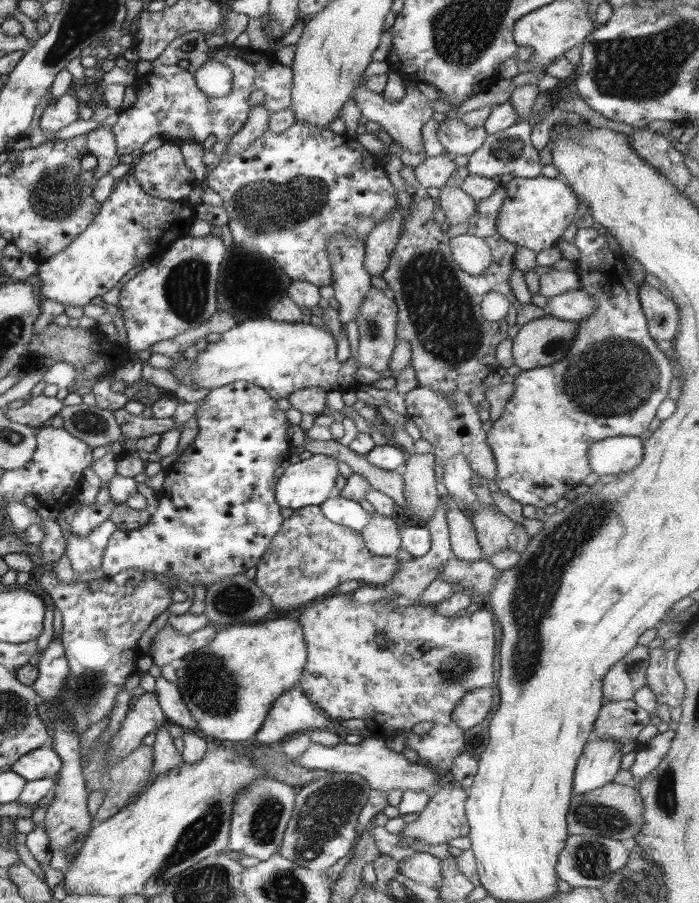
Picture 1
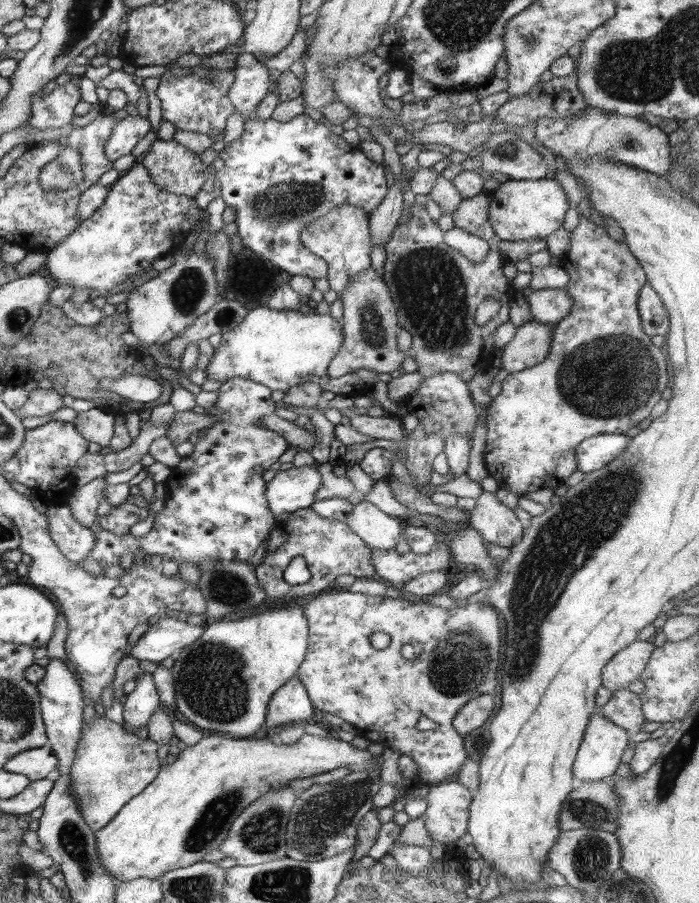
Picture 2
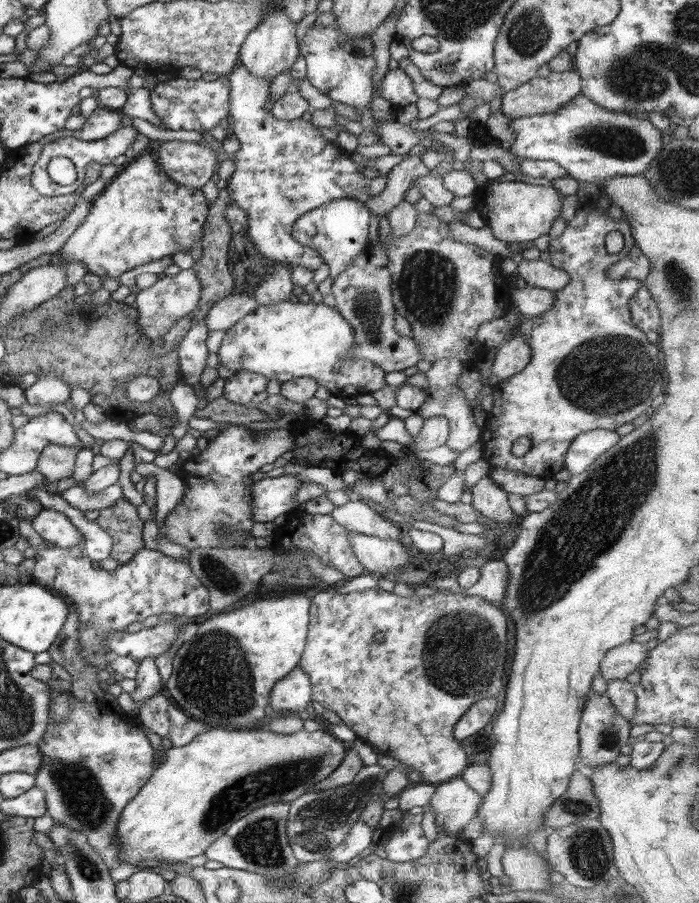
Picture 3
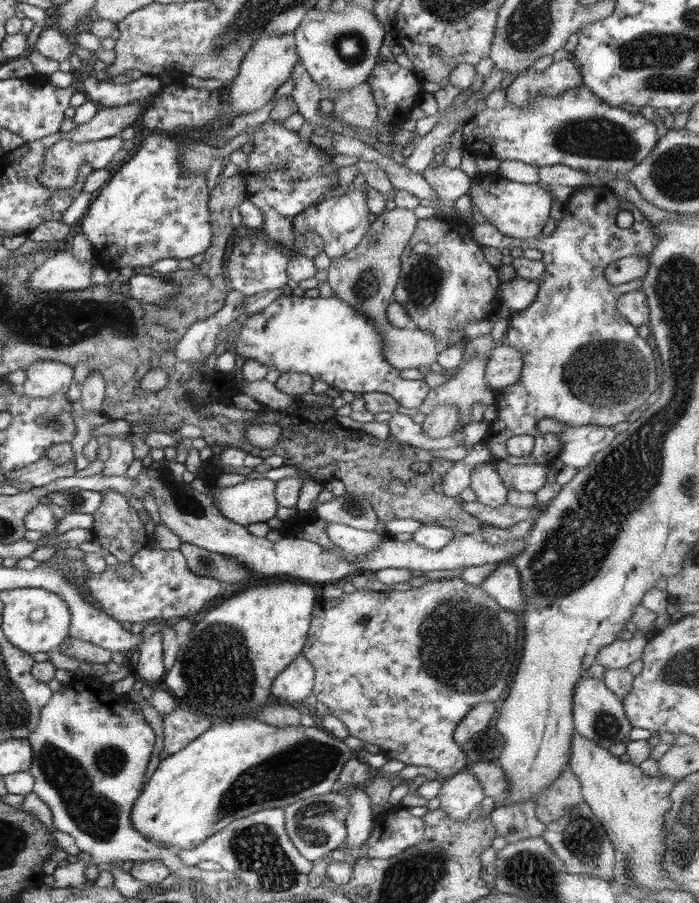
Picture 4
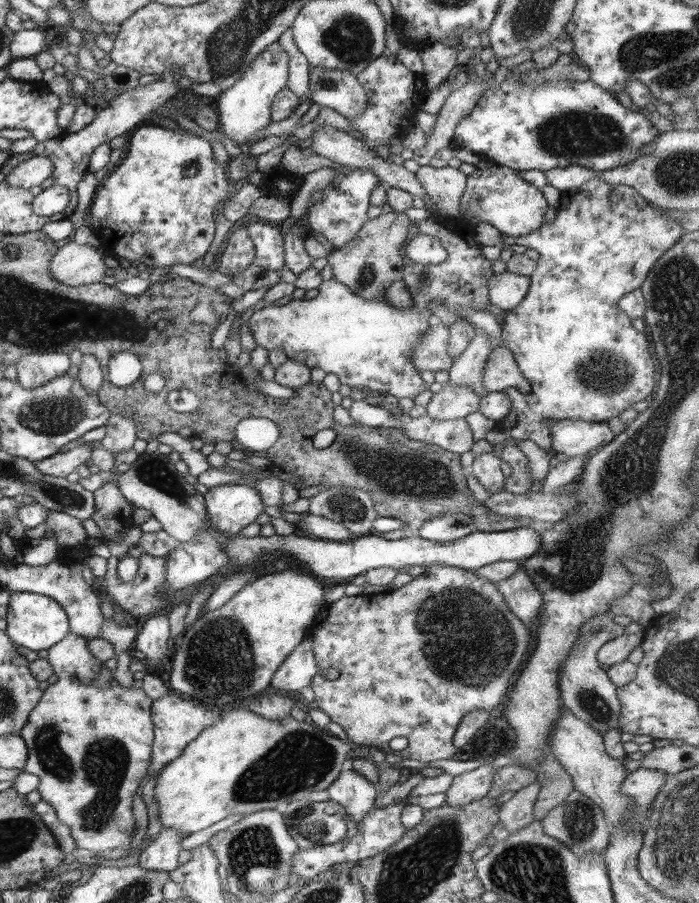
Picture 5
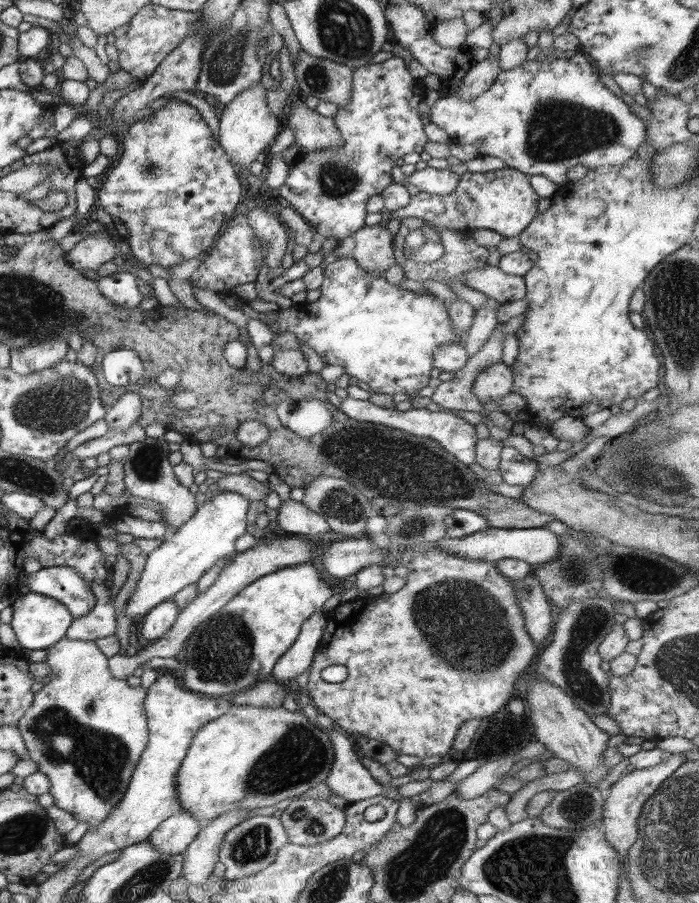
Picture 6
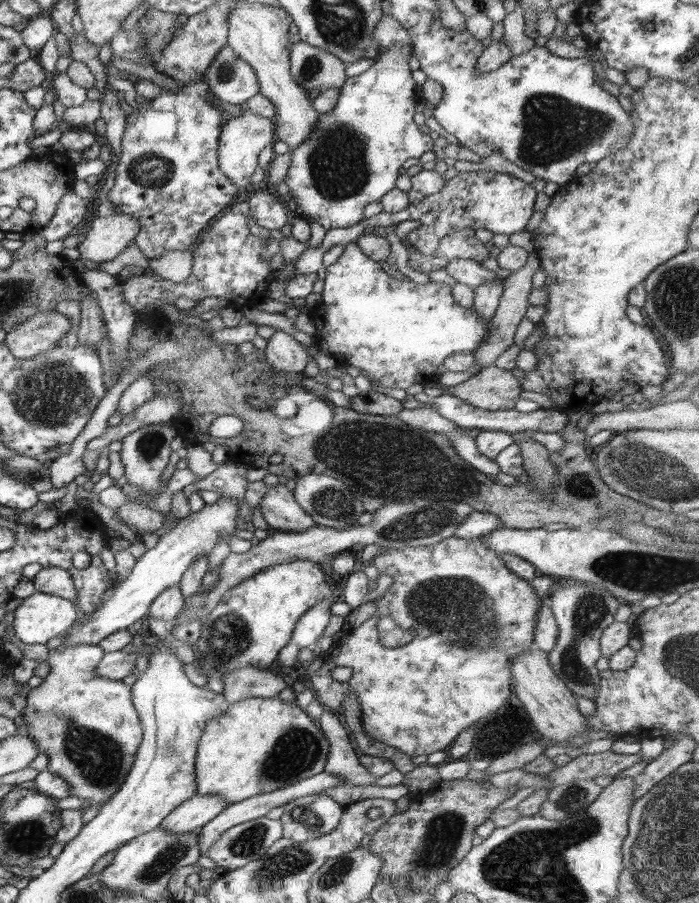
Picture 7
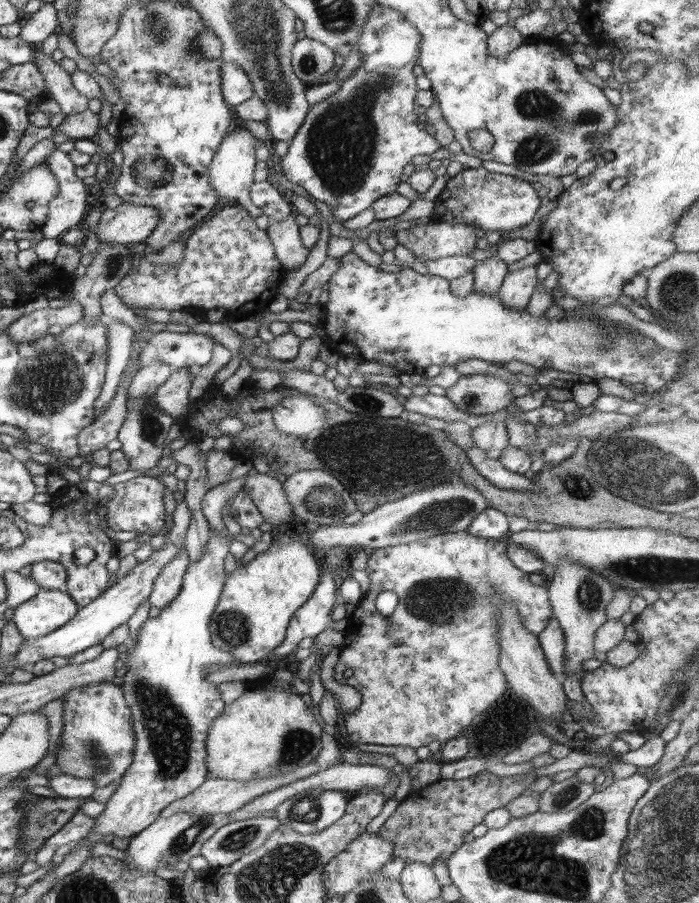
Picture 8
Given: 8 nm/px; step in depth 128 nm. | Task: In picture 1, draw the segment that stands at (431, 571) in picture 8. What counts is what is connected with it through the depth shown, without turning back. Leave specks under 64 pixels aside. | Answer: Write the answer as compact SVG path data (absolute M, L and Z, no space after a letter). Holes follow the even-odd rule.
M344 593L336 596L324 596L322 599L310 603L297 612L296 619L302 625L302 633L304 633L304 643L307 648L307 659L303 676L300 677L298 687L304 691L304 694L316 705L321 708L328 716L335 721L350 720L350 718L360 718L366 723L368 736L382 737L388 740L395 736L405 736L405 746L414 748L423 763L430 768L434 768L438 774L448 777L450 765L453 765L455 758L464 752L464 730L462 730L453 720L452 711L456 708L459 700L470 690L477 688L496 687L494 685L494 658L496 658L496 617L492 611L486 606L482 606L476 613L461 613L455 616L442 616L435 611L434 605L422 606L421 604L412 605L410 607L398 606L398 604L383 604L383 602L364 603L362 605L352 604L350 601L351 593ZM384 633L390 644L388 646L376 646L376 634ZM410 644L416 644L416 648L422 652L420 658L414 658L406 652L406 648ZM418 722L434 722L431 730L424 734L415 734L412 727Z

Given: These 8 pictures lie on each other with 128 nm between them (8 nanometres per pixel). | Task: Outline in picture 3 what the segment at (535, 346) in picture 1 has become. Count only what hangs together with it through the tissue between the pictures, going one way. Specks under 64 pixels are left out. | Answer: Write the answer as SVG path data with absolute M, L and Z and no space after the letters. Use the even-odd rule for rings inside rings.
M513 333L508 342L498 347L492 364L492 374L501 380L507 379L522 372L531 358L532 349L525 336L522 333Z

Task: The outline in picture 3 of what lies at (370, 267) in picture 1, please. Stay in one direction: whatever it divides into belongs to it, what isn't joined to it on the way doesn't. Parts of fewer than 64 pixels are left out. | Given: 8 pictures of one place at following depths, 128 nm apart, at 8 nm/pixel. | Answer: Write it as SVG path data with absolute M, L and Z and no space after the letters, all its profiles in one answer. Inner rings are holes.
M406 156L400 164L394 166L387 174L384 190L368 199L365 205L372 214L387 215L393 208L405 200L405 194L413 182L421 176L429 174L420 156Z

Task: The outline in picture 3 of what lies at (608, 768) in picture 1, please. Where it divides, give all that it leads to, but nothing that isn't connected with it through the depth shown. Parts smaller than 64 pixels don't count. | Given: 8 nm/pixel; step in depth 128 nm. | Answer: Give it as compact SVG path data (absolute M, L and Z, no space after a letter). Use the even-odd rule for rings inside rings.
M591 688L590 696L584 705L580 719L579 760L576 770L584 776L591 776L592 771L603 764L610 764L620 755L620 748L628 744L630 729L633 727L629 720L617 714L616 707L606 694L600 695Z

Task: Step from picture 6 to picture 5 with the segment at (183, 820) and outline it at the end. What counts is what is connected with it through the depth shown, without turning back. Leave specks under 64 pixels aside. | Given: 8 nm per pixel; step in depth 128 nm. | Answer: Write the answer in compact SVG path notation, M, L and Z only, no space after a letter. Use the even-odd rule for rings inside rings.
M163 828L139 856L139 866L154 872L170 872L179 866L179 843L188 836L173 828Z

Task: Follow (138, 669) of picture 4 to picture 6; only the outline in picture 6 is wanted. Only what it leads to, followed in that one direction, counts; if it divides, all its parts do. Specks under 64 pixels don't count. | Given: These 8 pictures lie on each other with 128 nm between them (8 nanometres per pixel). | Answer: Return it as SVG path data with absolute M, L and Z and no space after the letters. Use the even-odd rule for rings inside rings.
M172 599L156 605L150 612L145 614L142 622L142 636L144 640L152 643L161 639L164 633L174 625L178 615L178 605Z

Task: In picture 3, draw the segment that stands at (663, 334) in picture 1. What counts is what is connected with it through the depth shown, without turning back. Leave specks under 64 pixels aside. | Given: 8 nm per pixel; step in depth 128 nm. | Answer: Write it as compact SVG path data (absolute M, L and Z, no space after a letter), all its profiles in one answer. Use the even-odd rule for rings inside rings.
M644 285L628 303L633 323L645 333L650 330L658 331L662 325L660 310L650 295L650 291Z

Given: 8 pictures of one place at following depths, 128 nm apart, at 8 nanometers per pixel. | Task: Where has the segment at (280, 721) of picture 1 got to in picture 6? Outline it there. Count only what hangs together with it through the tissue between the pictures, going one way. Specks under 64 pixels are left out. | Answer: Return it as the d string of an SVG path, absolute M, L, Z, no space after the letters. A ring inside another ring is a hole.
M322 608L316 611L300 628L296 643L277 660L271 679L278 683L294 680L299 674L311 667L314 655L320 647L320 640L326 628L327 612Z

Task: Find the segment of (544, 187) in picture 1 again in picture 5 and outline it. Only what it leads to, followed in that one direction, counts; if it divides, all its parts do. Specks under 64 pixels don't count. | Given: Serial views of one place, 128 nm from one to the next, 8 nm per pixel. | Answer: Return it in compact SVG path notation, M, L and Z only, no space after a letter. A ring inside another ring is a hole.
M492 166L485 170L476 169L467 176L467 185L459 206L462 218L466 218L464 212L472 213L479 222L489 222L506 236L526 236L543 225L549 204L539 188L520 178L519 171Z

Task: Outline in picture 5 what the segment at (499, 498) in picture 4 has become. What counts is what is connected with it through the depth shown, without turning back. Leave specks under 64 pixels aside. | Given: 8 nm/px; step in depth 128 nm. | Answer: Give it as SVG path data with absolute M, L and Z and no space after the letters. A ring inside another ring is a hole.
M485 452L474 458L469 473L474 475L480 484L491 495L505 490L506 476L500 469L502 460L498 459L493 452Z

